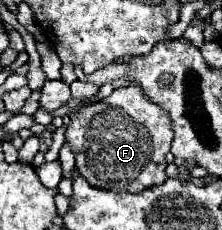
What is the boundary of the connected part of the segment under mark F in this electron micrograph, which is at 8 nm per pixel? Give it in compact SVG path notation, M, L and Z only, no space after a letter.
M132 83L128 87L114 89L110 97L82 107L78 113L72 115L72 121L66 131L66 139L70 141L72 153L76 155L76 169L84 175L84 179L100 189L112 189L112 191L128 191L128 193L140 193L146 187L162 185L166 181L166 153L170 151L174 131L172 131L172 119L170 115L156 103L152 103L140 85Z

